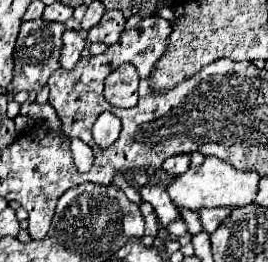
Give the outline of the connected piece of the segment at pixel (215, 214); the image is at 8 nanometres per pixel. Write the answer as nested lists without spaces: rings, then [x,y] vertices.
[[[219,207],[219,209],[203,209],[203,211],[199,211],[203,229],[207,233],[213,233],[217,229],[217,225],[223,223],[225,217],[231,215],[231,211],[233,211],[233,207]]]

